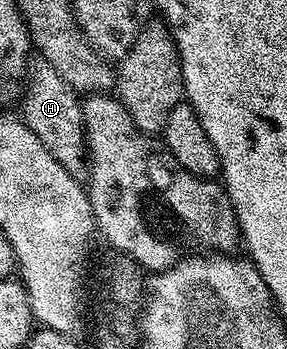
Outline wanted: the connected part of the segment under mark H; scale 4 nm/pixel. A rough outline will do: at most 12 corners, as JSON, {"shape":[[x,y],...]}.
{"shape":[[35,60],[20,120],[69,173],[88,165],[82,101]]}

